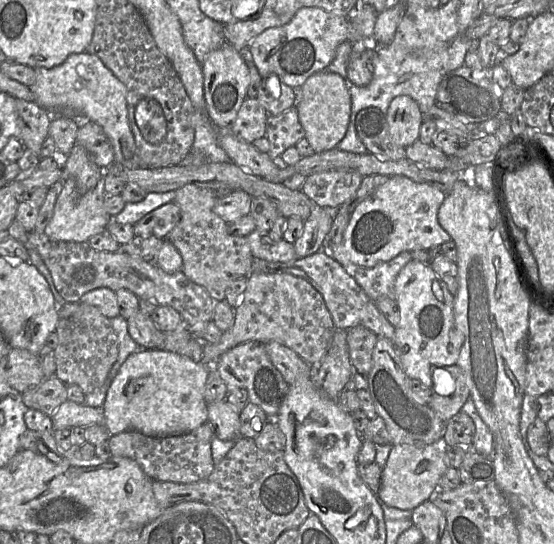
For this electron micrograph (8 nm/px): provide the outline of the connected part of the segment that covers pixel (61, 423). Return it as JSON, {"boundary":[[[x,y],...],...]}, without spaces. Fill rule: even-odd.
{"boundary":[[[72,401],[63,402],[50,417],[54,430],[74,428],[89,425],[104,426],[104,413],[102,408],[93,408]]]}

